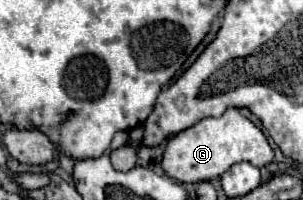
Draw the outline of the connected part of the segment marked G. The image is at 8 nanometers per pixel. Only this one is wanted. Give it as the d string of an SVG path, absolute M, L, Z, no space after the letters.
M230 107L222 117L206 117L192 125L186 131L168 139L162 169L168 177L180 183L200 183L200 181L214 181L224 171L228 171L234 163L248 161L256 167L268 165L274 159L274 151L266 139L266 135L246 119L240 109Z

